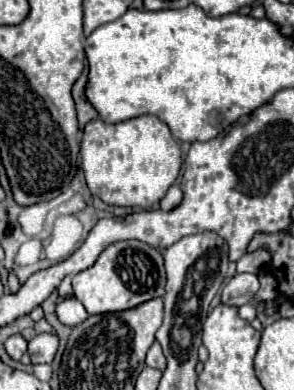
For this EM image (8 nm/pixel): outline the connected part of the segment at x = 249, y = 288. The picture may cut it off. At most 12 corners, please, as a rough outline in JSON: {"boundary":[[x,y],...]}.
{"boundary":[[235,274],[223,288],[221,302],[243,306],[259,290],[257,274]]}

